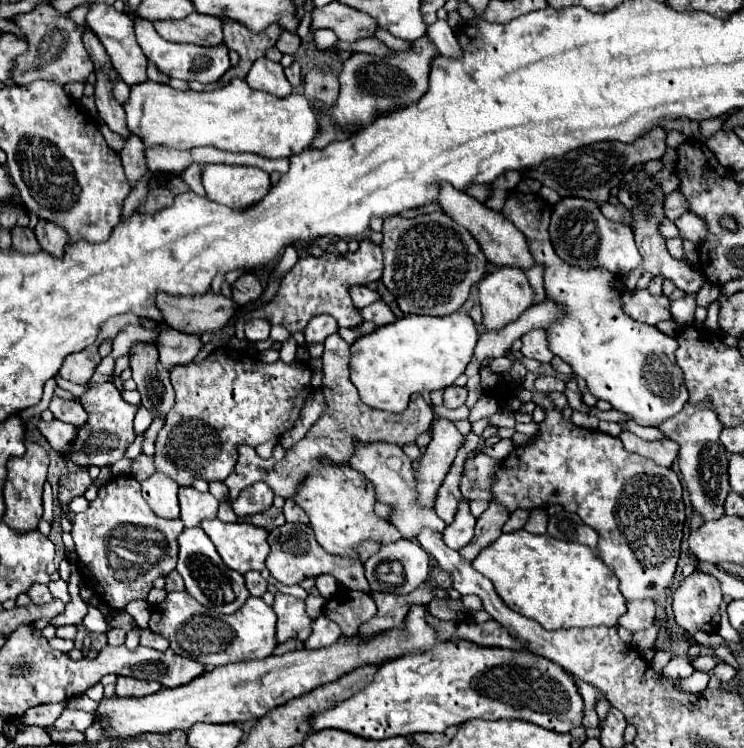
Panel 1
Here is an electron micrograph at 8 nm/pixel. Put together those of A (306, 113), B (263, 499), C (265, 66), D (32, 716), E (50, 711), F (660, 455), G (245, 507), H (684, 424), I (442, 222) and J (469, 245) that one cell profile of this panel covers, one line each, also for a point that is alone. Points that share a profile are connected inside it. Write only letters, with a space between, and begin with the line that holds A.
A
B G
C
D E
F
H
I J

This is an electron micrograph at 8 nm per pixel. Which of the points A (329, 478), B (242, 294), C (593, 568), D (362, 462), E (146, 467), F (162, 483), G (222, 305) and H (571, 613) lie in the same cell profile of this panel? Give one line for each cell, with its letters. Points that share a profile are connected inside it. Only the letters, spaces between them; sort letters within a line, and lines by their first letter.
A
B
C H
D
E
F
G

